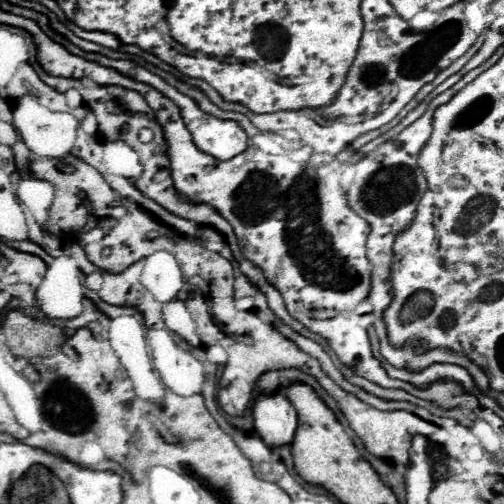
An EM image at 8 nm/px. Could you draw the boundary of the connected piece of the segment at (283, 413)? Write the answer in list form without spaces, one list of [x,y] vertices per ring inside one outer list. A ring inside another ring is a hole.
[[[260,393],[252,407],[256,433],[268,447],[292,441],[298,427],[296,409],[282,393]]]

